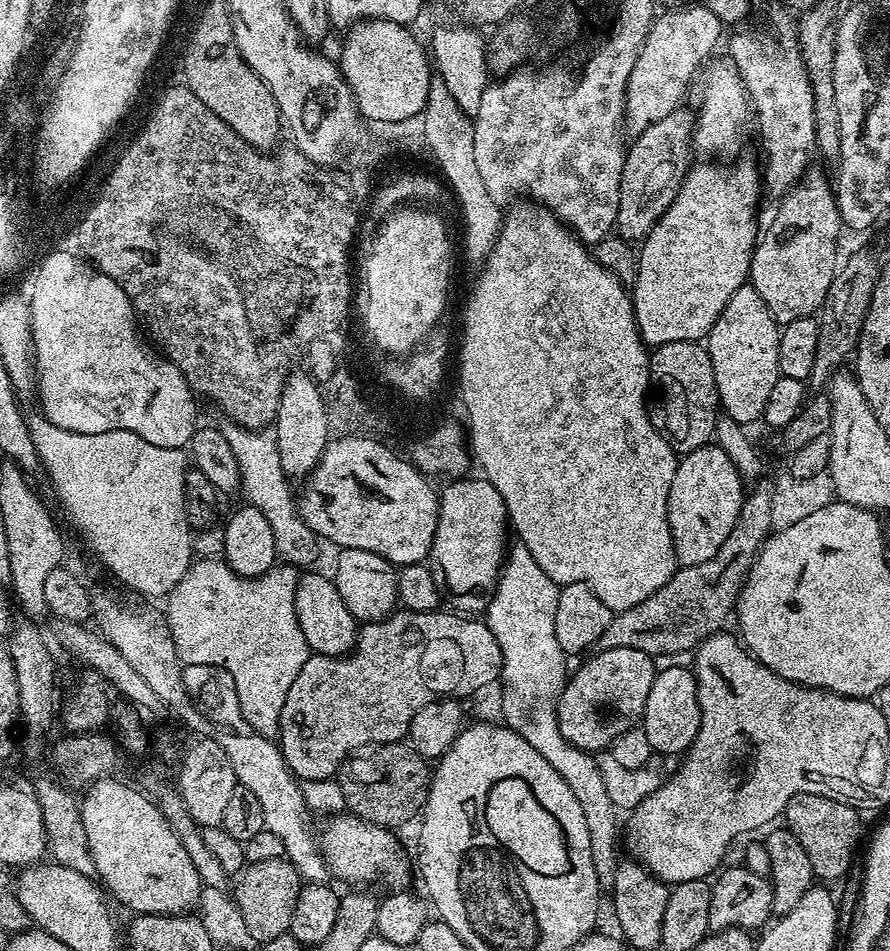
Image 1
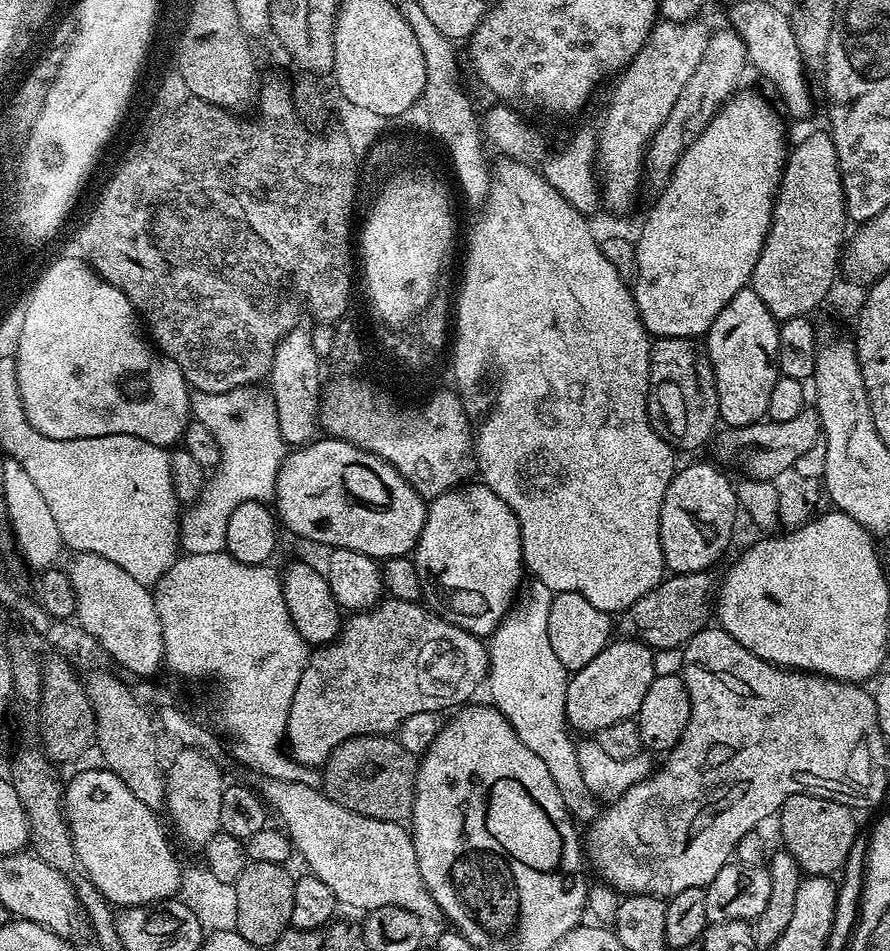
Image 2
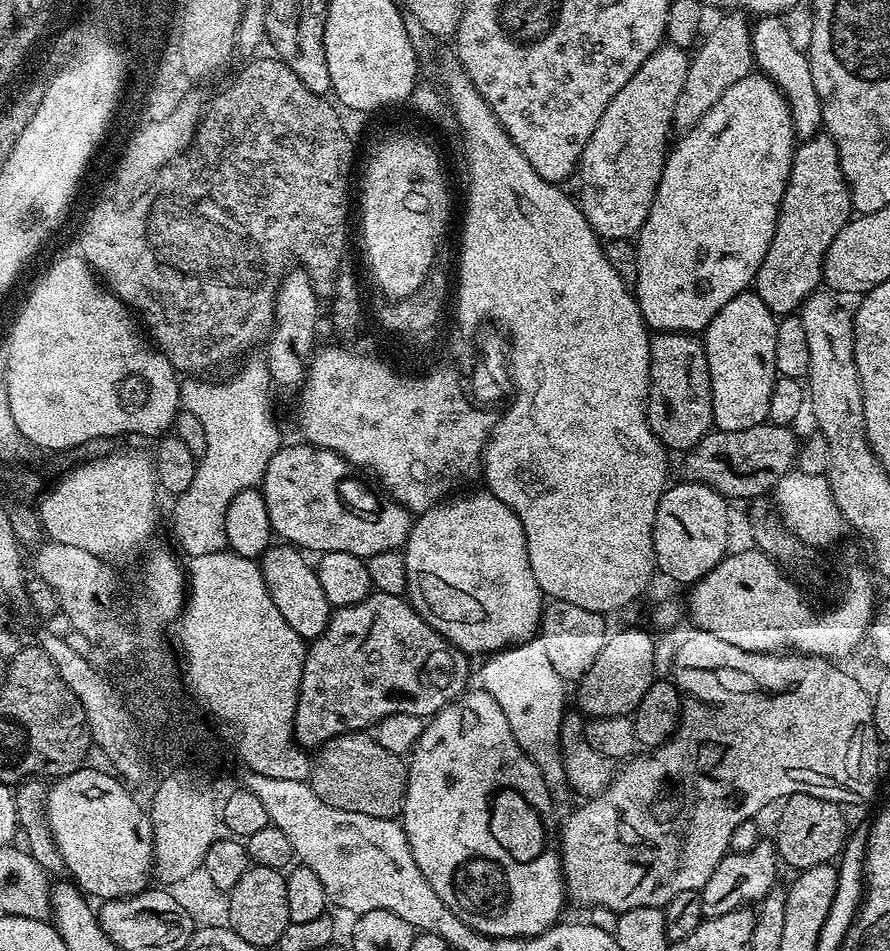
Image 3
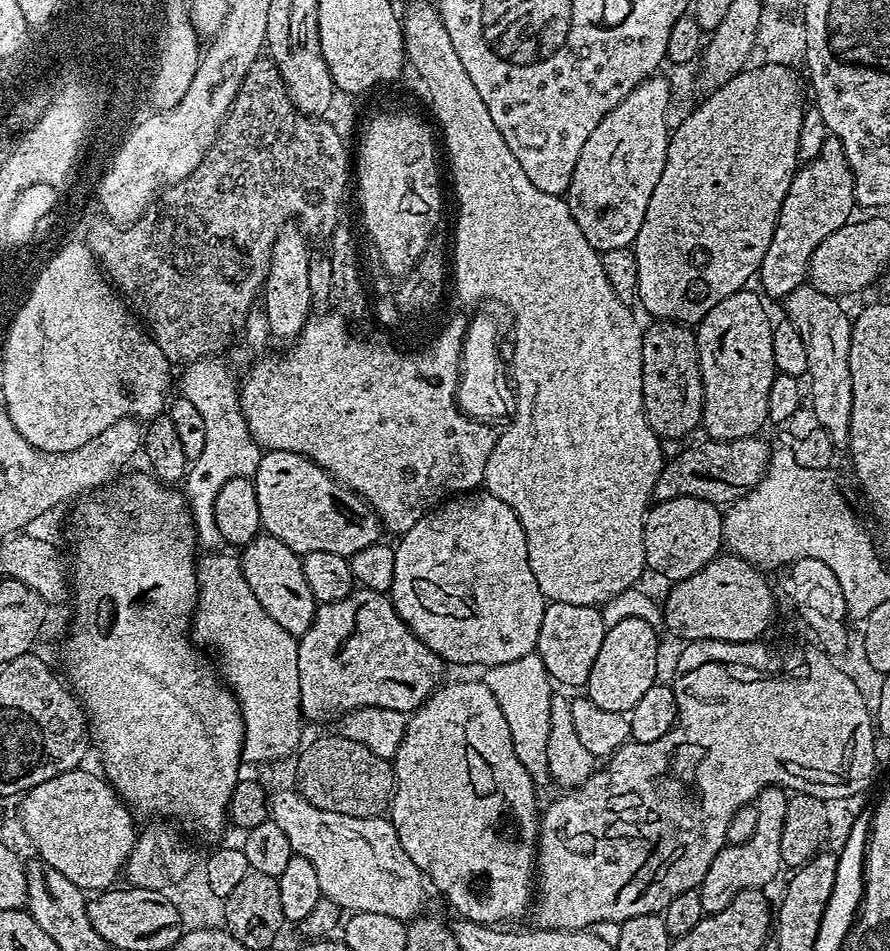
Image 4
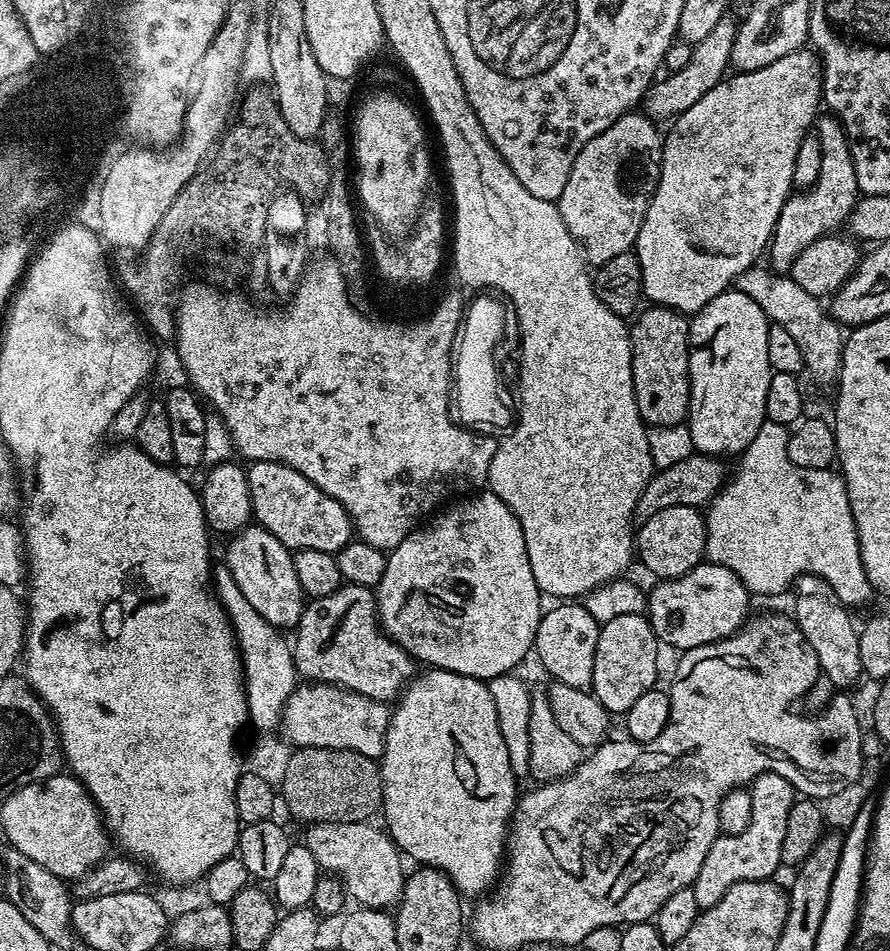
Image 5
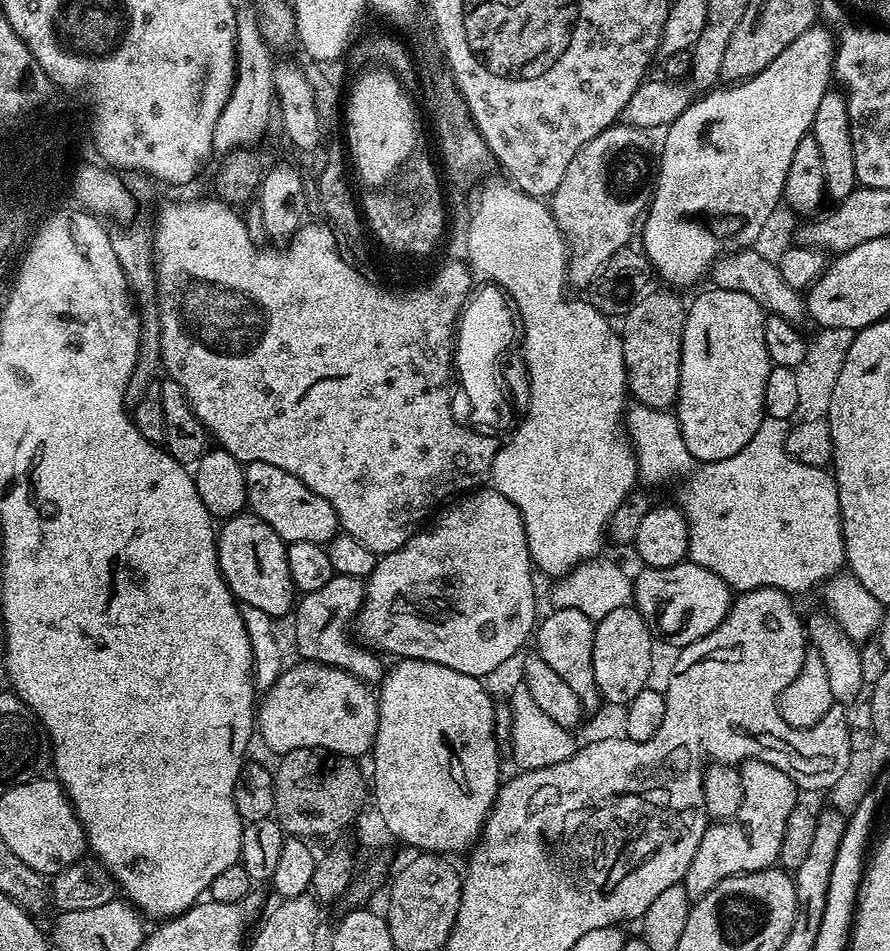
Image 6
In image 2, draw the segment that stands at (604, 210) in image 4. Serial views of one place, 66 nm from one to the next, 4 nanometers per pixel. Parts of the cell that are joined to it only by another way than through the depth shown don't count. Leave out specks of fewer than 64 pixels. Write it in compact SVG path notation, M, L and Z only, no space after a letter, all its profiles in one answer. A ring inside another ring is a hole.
M657 23L642 50L638 50L628 67L619 73L608 113L597 133L597 169L601 199L606 208L624 212L631 206L636 190L642 184L647 145L662 122L666 122L678 94L682 94L682 86L686 86L690 74L694 74L698 62L702 62L702 54L706 54L710 28L700 23Z

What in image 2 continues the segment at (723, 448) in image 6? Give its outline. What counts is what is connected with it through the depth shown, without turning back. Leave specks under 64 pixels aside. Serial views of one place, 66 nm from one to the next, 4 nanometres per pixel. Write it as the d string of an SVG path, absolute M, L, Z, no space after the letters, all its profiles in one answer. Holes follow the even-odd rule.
M746 287L714 318L706 333L706 351L716 379L720 420L727 427L741 428L759 424L768 415L770 394L778 375L776 355L778 354L778 330L780 325L766 310L766 302L754 294L752 287Z

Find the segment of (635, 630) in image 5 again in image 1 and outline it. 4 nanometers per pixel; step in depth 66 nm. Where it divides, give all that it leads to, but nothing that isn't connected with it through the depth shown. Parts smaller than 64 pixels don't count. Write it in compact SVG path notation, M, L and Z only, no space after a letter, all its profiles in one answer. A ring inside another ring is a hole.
M629 648L596 652L587 659L567 677L556 704L556 713L566 742L584 752L600 754L611 749L612 743L626 734L626 730L643 721L646 698L650 694L650 686L654 686L658 668L652 665L655 664L653 657L642 650Z

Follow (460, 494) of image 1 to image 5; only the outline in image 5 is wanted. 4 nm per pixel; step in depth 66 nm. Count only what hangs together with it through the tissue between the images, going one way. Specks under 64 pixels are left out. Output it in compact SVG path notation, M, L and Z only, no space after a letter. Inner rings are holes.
M490 490L477 491L461 500L464 501L454 505L453 508L445 507L443 509L445 512L441 516L433 515L423 526L417 526L409 536L402 538L402 542L398 542L396 548L387 553L388 561L386 570L382 574L382 582L375 589L376 607L381 629L385 636L389 636L397 649L403 650L428 668L441 668L447 672L473 676L476 680L487 682L499 676L509 675L527 656L530 656L542 615L542 607L540 608L542 593L538 582L534 582L534 570L530 570L530 558L526 554L526 538L522 534L522 526L510 510L510 506L506 506L506 502L502 502L502 498L498 498Z

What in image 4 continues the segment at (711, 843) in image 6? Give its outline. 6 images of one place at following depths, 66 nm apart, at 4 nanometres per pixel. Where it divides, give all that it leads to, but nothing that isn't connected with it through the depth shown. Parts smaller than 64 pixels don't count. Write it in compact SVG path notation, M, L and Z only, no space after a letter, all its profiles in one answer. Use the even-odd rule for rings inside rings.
M766 788L754 801L758 810L758 830L754 838L741 844L725 843L724 849L710 862L706 878L698 889L702 898L702 910L711 914L730 906L733 896L748 888L763 889L779 872L782 872L782 822L786 818L789 793L782 788Z

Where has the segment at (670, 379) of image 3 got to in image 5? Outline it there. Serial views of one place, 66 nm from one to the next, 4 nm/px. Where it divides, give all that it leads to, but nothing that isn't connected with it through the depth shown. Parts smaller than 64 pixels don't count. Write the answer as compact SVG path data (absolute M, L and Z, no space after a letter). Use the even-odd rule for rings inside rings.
M659 306L646 308L630 324L634 398L638 402L638 410L645 425L652 428L675 428L687 421L688 407L692 397L688 377L690 374L690 354L688 353L690 320L685 313L676 312L673 308Z

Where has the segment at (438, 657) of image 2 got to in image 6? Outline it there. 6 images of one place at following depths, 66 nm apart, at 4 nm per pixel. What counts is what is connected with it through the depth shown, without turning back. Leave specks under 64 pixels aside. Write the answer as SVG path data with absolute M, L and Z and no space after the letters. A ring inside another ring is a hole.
M334 574L330 582L326 582L326 586L299 597L294 617L296 616L296 648L300 651L301 661L313 660L316 664L340 668L365 682L383 680L386 671L386 664L380 661L383 659L373 649L354 642L350 635L350 625L364 604L364 586L364 580Z

